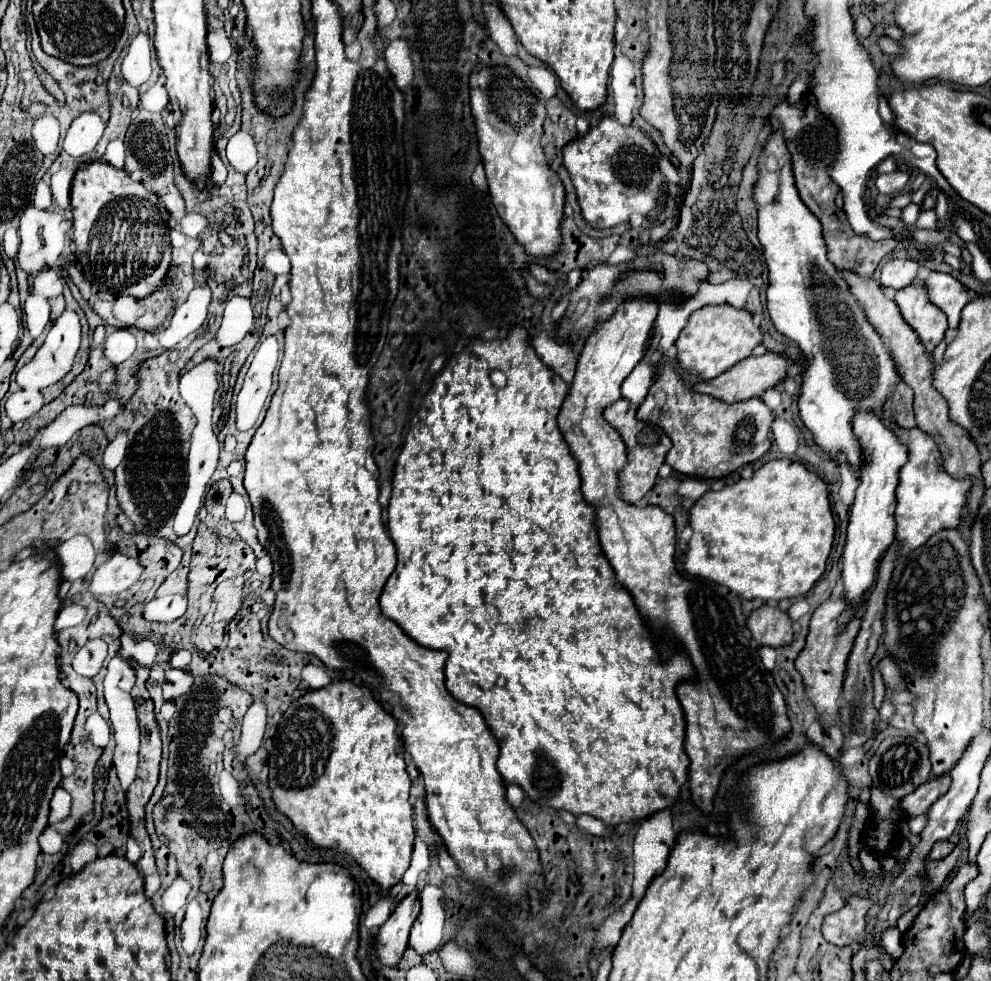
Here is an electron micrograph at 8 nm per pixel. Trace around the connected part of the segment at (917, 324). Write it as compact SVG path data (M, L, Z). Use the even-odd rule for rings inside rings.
M923 282L909 284L895 294L895 302L907 320L907 324L917 332L927 352L943 340L947 330L947 316L927 298L927 286Z

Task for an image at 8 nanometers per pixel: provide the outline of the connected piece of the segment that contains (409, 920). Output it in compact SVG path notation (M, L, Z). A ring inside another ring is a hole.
M411 892L407 894L389 920L379 928L381 934L377 934L377 956L383 964L397 964L407 948L409 942L409 932L413 922L419 916L419 894Z

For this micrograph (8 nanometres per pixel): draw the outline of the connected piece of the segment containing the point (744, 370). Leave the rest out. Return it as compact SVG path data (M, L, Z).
M767 352L763 356L749 356L747 360L741 360L739 364L735 364L735 368L727 370L723 376L717 376L715 380L709 380L709 382L699 382L695 384L695 390L697 392L703 392L703 394L711 394L713 398L719 398L719 400L725 400L729 404L733 402L745 402L745 400L751 400L755 396L761 396L765 390L777 386L779 382L783 382L787 378L787 370L793 366L793 360L783 356L783 354L773 354L773 352Z

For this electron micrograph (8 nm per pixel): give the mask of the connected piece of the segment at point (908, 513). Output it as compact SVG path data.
M891 426L903 444L909 448L909 460L899 472L899 488L897 488L897 538L901 542L901 554L919 548L925 544L935 532L943 528L957 528L961 524L963 508L967 504L967 492L973 486L971 478L953 478L943 468L943 456L935 443L935 438L919 428L901 430Z

